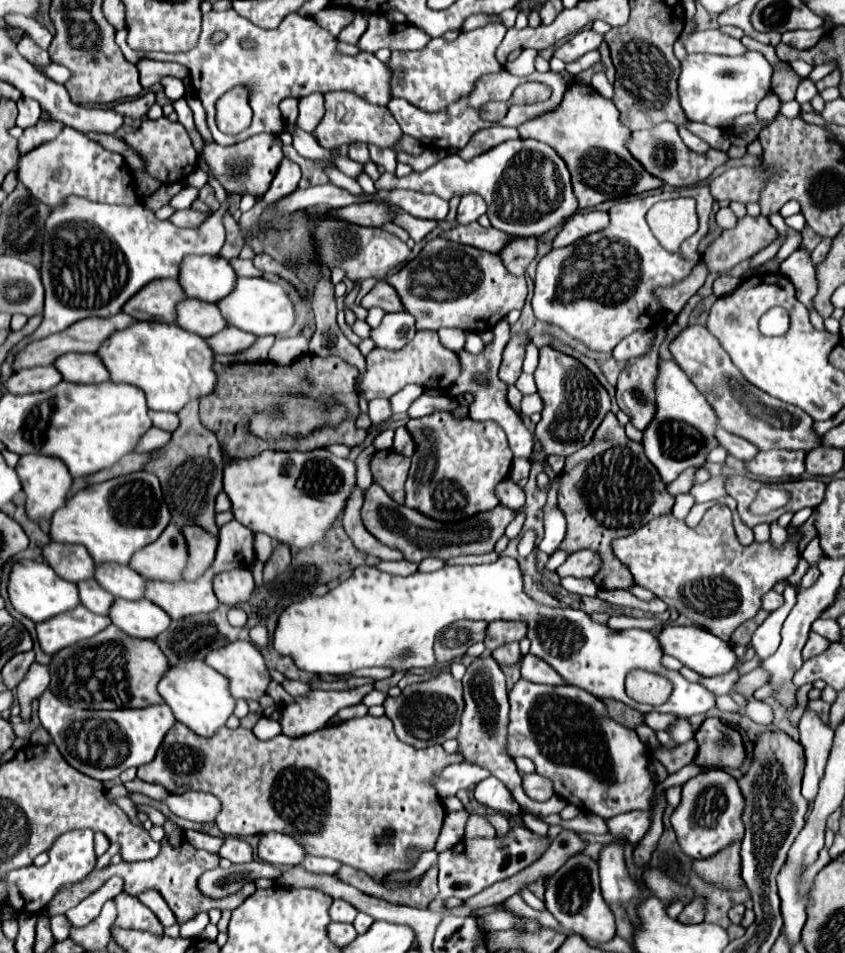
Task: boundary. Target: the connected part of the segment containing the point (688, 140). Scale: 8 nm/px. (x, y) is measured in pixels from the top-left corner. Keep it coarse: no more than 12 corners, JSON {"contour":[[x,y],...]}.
{"contour":[[679,128],[681,140],[693,152],[707,152],[709,144],[693,136],[689,130]]}

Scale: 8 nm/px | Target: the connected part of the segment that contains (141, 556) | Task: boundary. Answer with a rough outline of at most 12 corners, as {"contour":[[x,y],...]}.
{"contour":[[171,522],[129,566],[149,580],[179,580],[187,548]]}

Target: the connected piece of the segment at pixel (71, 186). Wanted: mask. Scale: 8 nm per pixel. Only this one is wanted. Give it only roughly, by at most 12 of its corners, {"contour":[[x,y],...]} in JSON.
{"contour":[[75,128],[21,156],[49,208],[65,196],[137,202],[123,156]]}

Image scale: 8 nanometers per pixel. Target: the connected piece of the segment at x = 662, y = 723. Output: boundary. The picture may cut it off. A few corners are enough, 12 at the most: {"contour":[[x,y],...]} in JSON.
{"contour":[[657,714],[645,716],[649,728],[667,730],[667,726],[677,720],[675,714]]}

